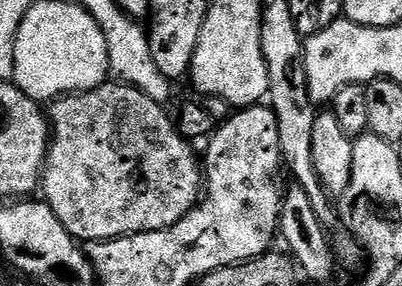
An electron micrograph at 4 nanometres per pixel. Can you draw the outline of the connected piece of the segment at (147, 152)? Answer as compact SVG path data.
M108 80L93 90L57 98L50 109L50 145L42 167L42 198L72 238L87 244L170 228L192 211L202 194L202 162L192 151L193 143L180 134L163 105L133 86Z

